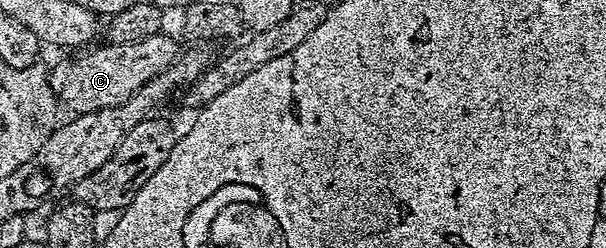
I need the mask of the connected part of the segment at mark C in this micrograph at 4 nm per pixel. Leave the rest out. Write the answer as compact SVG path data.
M164 32L149 36L149 40L106 44L100 50L76 53L79 54L76 58L67 58L55 67L50 67L51 90L66 109L67 106L71 109L72 115L88 114L101 108L125 104L140 88L149 84L149 80L161 76L179 57L181 46L169 34Z

